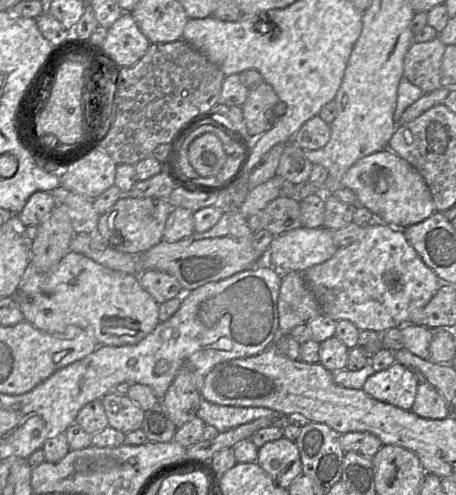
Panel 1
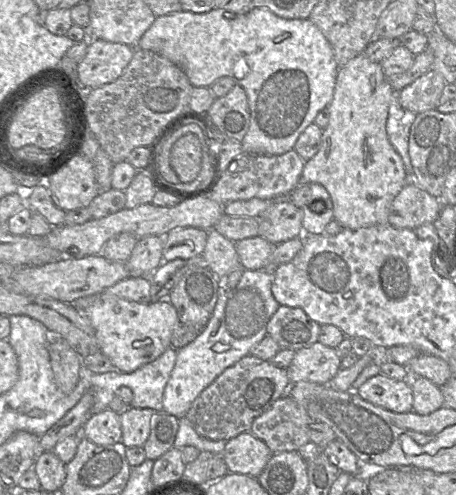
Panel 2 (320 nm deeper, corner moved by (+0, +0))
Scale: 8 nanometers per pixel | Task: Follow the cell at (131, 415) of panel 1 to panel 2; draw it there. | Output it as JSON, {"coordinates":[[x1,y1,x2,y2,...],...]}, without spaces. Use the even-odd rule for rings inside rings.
{"coordinates":[[130,407,120,414,122,440,125,447,143,447,150,433,153,409]]}

